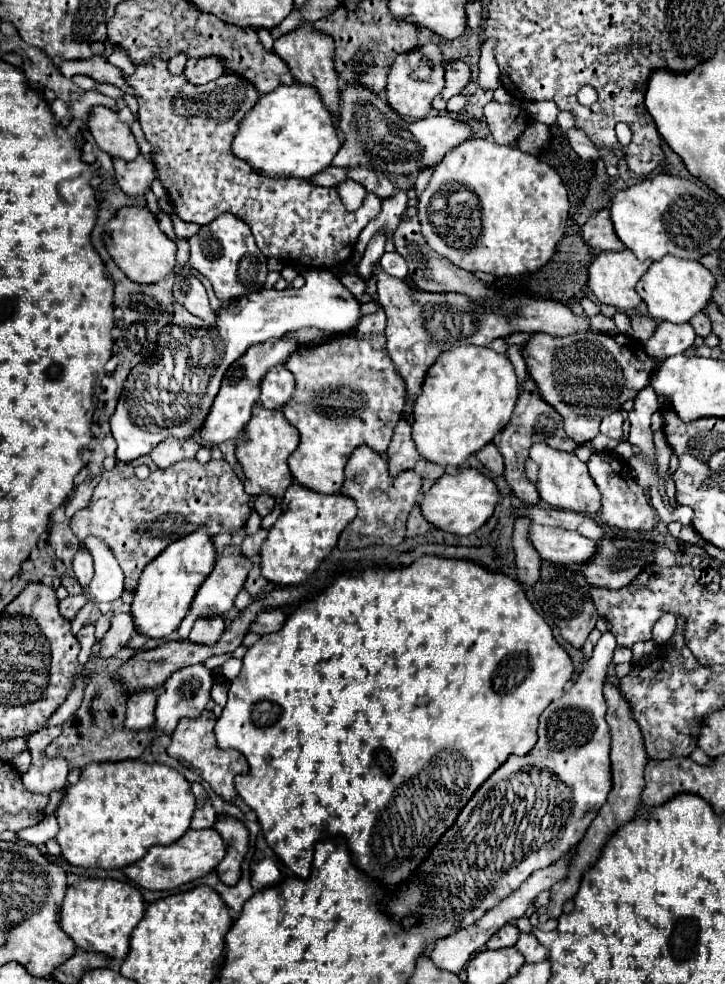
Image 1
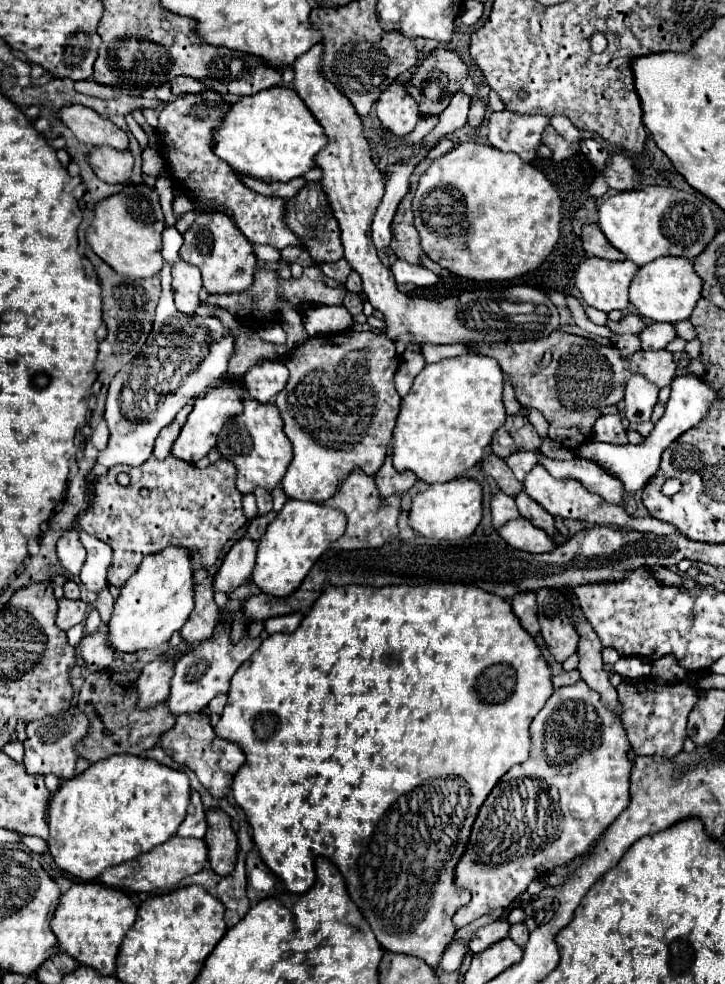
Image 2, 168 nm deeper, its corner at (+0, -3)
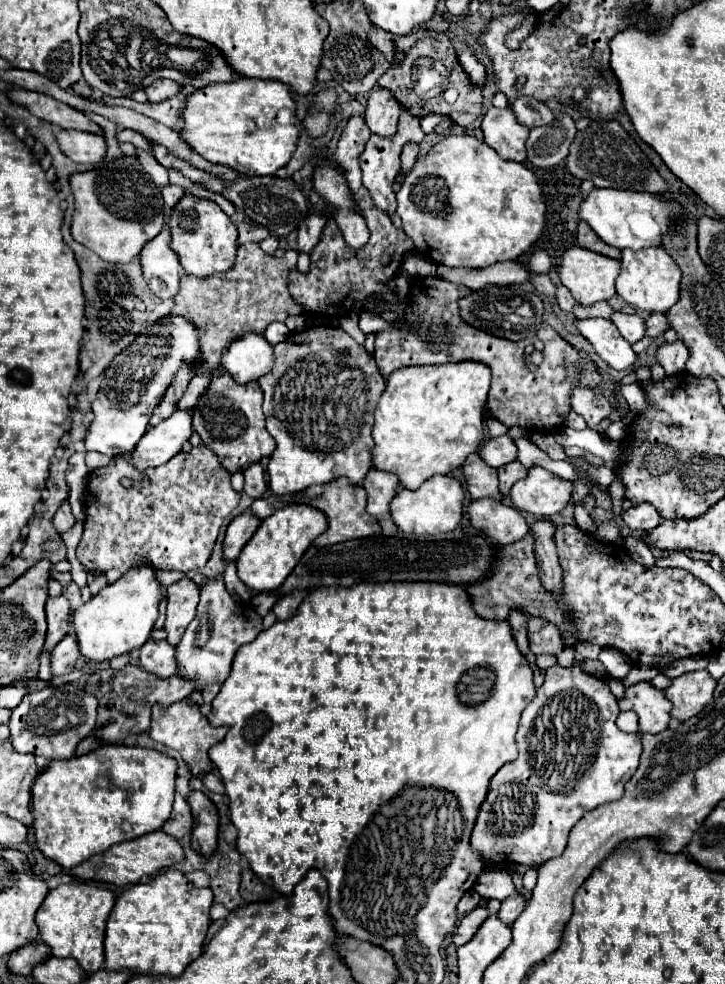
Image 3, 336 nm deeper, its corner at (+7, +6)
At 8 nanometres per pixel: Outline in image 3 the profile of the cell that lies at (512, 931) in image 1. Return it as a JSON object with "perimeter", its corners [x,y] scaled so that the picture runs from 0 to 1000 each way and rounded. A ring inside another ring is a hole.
{"perimeter":[[[659,921],[659,923],[654,923],[648,929],[643,929],[643,931],[634,935],[634,939],[632,939],[632,943],[629,943],[626,951],[623,951],[626,959],[629,959],[629,961],[640,961],[643,957],[648,957],[651,951],[659,947],[659,943],[665,941],[665,937],[668,937],[670,933],[673,933],[673,925],[670,925],[668,921]]]}

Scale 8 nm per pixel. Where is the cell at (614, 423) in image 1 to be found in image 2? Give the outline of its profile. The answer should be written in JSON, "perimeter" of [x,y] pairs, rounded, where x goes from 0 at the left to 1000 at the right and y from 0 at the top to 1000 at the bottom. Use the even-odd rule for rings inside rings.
{"perimeter":[[[832,422],[818,432],[818,444],[834,450],[866,450],[854,422]]]}

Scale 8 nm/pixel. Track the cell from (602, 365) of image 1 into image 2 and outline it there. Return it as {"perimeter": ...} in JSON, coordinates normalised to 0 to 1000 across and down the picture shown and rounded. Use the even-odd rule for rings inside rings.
{"perimeter":[[[763,336],[743,347],[721,349],[641,349],[650,359],[683,363],[691,377],[702,383],[710,405],[721,416],[741,416],[757,430],[757,446],[793,458],[801,450],[812,448],[818,430],[826,424],[826,416],[834,412],[851,412],[862,399],[862,385],[873,377],[884,377],[906,393],[917,393],[931,383],[934,369],[917,355],[912,357],[879,357],[873,365],[857,365],[848,353],[826,351],[815,345]]]}

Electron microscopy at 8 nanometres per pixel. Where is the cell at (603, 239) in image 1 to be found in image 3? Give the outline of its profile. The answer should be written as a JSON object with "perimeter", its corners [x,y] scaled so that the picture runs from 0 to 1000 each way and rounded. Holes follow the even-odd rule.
{"perimeter":[[[800,226],[800,228],[797,228],[794,242],[797,242],[797,248],[800,248],[803,252],[811,252],[811,254],[825,256],[825,258],[839,260],[839,262],[855,262],[855,254],[839,250],[836,246],[830,246],[830,244],[825,242],[825,238],[819,238],[819,234],[814,234],[814,230],[808,230],[808,226]]]}

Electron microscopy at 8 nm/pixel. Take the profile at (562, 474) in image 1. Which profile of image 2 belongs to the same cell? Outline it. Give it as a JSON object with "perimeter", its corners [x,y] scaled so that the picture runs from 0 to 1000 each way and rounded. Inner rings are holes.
{"perimeter":[[[741,473],[730,479],[730,483],[721,489],[724,493],[724,501],[743,511],[746,515],[752,515],[752,519],[757,519],[763,525],[777,525],[777,527],[796,527],[796,529],[812,529],[821,534],[846,534],[854,538],[865,538],[865,540],[887,540],[887,542],[906,542],[906,544],[926,544],[934,538],[923,536],[923,532],[903,527],[903,525],[873,525],[868,521],[862,521],[862,517],[857,517],[854,513],[840,513],[834,511],[834,507],[829,507],[826,503],[818,503],[812,499],[807,499],[807,495],[801,495],[801,491],[796,491],[793,487],[763,487],[752,475]]]}

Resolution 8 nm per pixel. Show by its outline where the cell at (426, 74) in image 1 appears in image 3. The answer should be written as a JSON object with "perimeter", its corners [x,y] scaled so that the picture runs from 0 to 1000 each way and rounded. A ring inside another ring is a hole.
{"perimeter":[[[519,87],[505,106],[505,126],[508,130],[521,138],[543,138],[546,126],[552,120],[554,108],[549,106],[541,91],[532,91],[527,87]]]}

